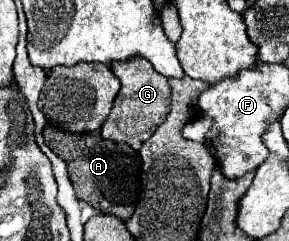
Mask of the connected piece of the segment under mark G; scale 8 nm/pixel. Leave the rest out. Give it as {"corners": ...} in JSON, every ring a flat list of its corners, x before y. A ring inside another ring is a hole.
{"corners":[[133,57,131,61,119,61,119,63,115,61,111,69,115,77,121,81,121,89,113,101,113,109,109,117,103,123,103,135,105,139,127,143,135,151,139,151,141,145,167,119,169,103,171,103,169,79,163,77,161,73,155,73,155,69,151,69,151,63,143,61,143,57]]}

